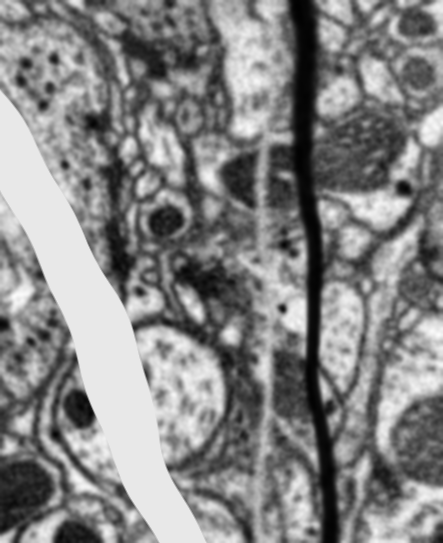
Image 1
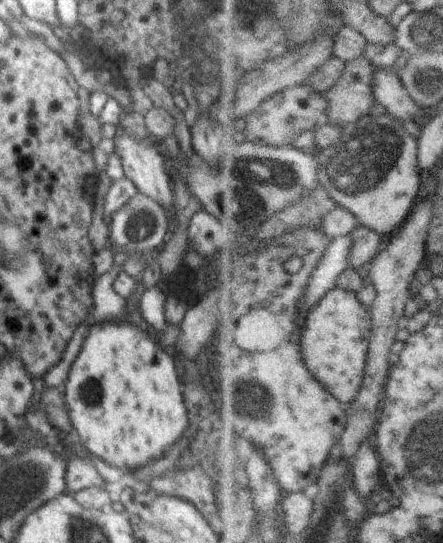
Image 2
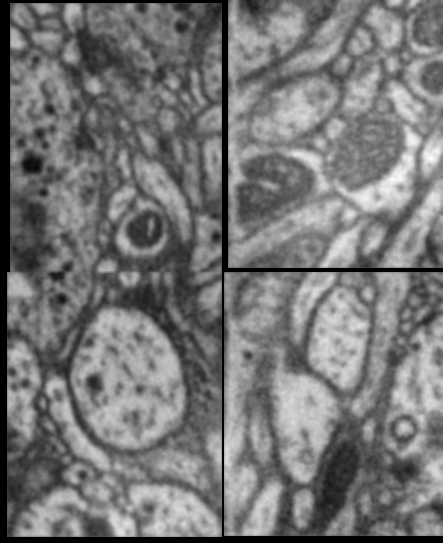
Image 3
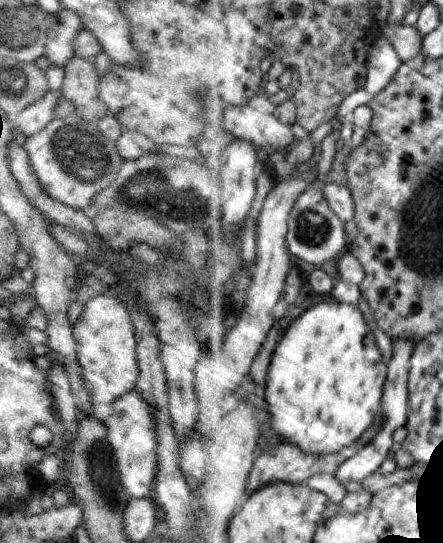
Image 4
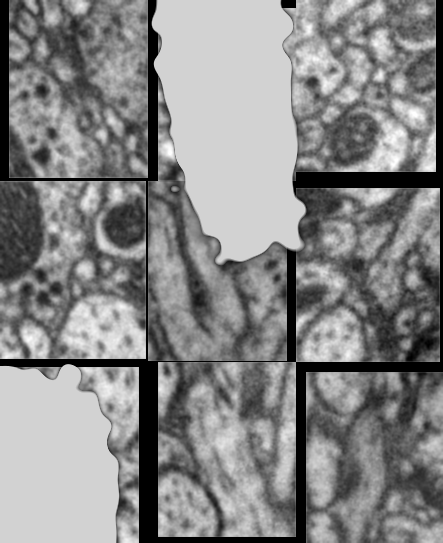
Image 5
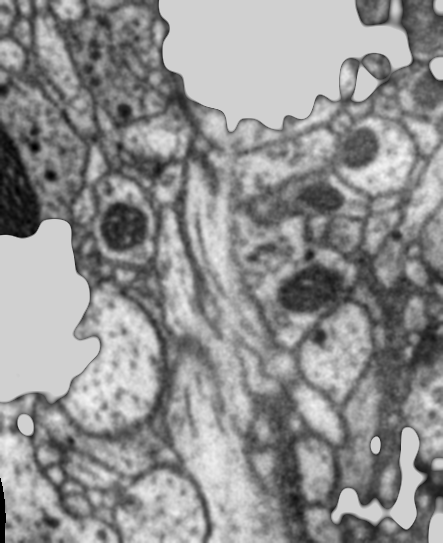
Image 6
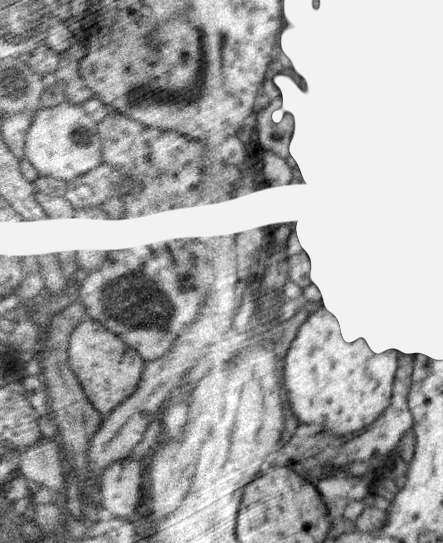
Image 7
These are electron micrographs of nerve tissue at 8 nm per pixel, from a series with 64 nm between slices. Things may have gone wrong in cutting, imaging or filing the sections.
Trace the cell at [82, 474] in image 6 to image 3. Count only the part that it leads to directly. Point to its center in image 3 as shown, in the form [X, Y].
[61, 405]

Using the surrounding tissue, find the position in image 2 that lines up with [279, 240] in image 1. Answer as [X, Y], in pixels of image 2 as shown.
[242, 251]

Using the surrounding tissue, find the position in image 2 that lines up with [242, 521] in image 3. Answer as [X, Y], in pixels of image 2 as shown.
[240, 529]

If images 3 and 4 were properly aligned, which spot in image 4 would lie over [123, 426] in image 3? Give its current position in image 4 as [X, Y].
[326, 433]

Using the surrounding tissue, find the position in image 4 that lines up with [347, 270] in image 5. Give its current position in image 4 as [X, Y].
[92, 264]

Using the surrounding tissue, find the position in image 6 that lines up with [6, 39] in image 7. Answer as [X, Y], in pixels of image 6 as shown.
[435, 47]

